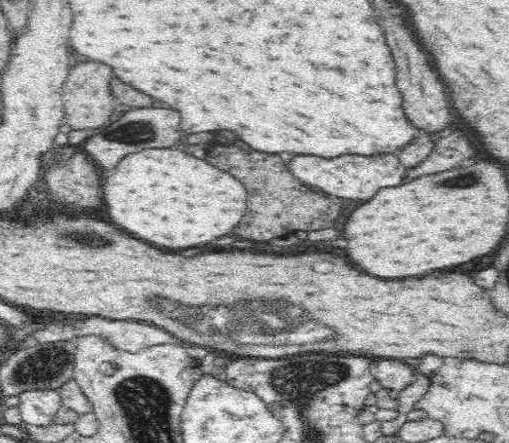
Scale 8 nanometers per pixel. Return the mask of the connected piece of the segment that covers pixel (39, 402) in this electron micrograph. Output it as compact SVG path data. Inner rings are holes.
M39 388L19 392L19 415L26 424L55 423L53 417L61 408L59 394L53 389Z

